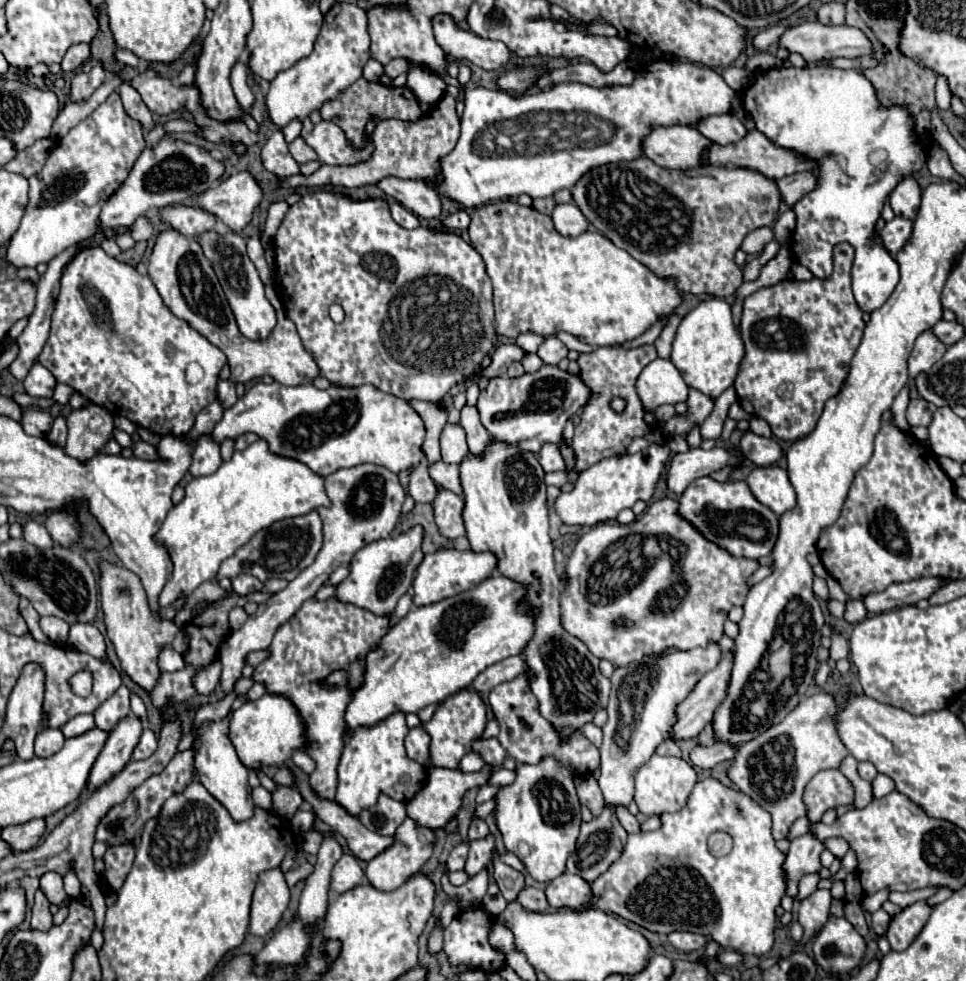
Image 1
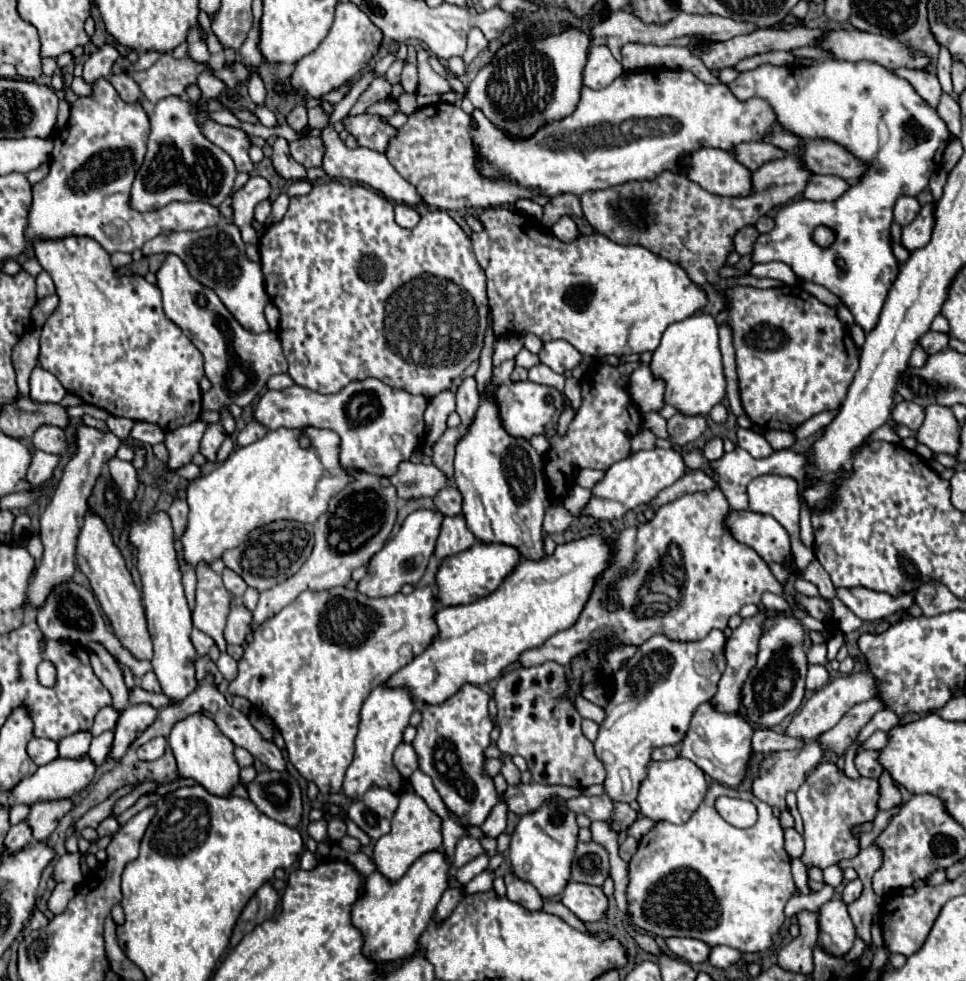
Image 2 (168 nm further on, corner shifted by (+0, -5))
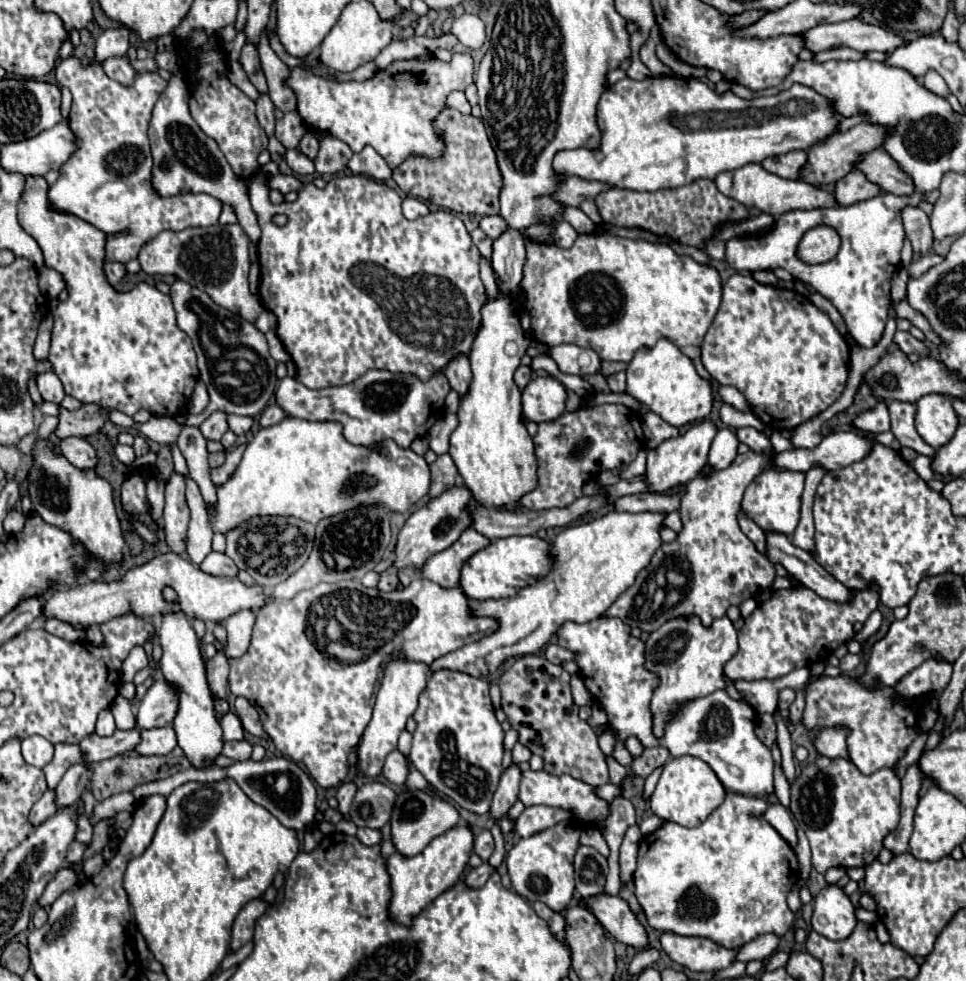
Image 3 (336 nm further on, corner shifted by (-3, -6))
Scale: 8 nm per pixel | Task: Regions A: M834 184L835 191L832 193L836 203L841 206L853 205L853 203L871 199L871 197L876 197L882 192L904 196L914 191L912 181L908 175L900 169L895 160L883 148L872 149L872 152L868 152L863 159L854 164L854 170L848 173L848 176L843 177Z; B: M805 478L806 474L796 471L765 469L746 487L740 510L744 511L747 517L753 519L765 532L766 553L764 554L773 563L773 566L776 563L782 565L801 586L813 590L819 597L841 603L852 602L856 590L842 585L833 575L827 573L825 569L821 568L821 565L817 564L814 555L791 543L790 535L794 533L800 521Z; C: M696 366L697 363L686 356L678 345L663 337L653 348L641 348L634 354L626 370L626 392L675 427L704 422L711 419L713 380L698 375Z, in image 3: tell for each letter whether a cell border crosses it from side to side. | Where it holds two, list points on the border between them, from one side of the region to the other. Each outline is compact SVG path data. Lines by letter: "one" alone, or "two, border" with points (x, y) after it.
A: two, border (854, 169), (857, 168), (882, 191)
B: two, border (764, 531), (776, 530), (789, 536)
C: one

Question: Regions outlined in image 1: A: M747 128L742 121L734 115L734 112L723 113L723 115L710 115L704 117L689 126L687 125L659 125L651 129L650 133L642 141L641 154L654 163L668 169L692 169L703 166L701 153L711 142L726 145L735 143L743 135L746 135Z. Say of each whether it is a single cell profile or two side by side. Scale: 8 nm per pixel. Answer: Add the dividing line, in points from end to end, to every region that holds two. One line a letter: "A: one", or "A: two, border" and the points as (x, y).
A: two, border (689, 126), (698, 130), (711, 141)

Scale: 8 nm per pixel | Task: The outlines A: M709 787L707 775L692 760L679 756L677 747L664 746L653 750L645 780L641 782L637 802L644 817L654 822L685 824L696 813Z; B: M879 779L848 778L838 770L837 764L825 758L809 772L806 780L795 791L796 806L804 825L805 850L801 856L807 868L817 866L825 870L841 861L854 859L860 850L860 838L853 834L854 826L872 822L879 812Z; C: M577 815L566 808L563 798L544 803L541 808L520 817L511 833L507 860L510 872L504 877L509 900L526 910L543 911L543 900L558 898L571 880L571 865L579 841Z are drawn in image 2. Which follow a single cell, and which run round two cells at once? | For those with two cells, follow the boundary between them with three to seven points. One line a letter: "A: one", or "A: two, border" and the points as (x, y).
A: two, border (678, 756), (664, 759), (651, 761)
B: one
C: two, border (510, 872), (523, 881), (527, 881), (543, 899)

